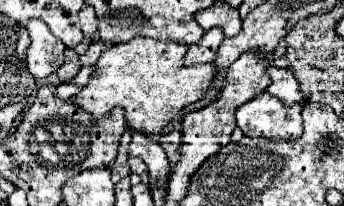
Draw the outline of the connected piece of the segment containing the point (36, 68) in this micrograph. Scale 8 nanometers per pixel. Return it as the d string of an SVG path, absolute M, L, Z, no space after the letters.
M37 19L27 23L31 45L27 49L27 67L35 79L47 79L63 65L65 45Z

